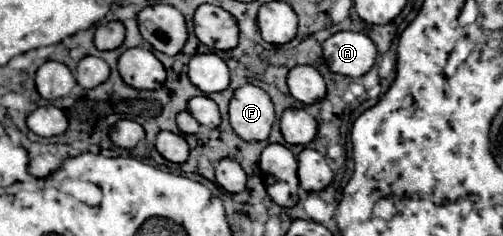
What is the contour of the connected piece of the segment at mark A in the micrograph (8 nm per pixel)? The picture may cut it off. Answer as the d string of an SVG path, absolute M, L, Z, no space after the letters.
M336 32L322 44L322 48L328 68L352 78L366 74L376 60L374 42L362 32Z

